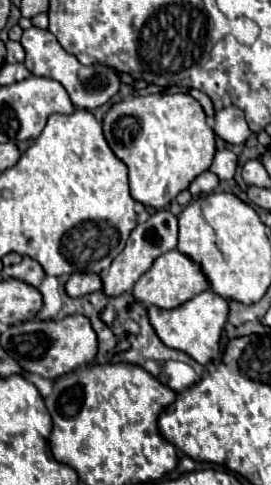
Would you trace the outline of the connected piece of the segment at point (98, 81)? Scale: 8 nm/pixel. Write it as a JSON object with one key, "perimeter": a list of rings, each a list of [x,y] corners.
{"perimeter":[[[31,26],[29,30],[23,32],[21,46],[27,52],[25,66],[29,68],[29,72],[35,74],[35,76],[43,76],[43,78],[57,80],[67,90],[71,102],[77,108],[83,108],[83,110],[99,108],[99,106],[107,104],[117,94],[117,90],[119,90],[119,78],[117,78],[117,72],[113,68],[101,66],[101,64],[83,66],[75,56],[67,54],[61,48],[61,44],[57,42],[57,38],[49,30],[39,30],[39,28]]]}

